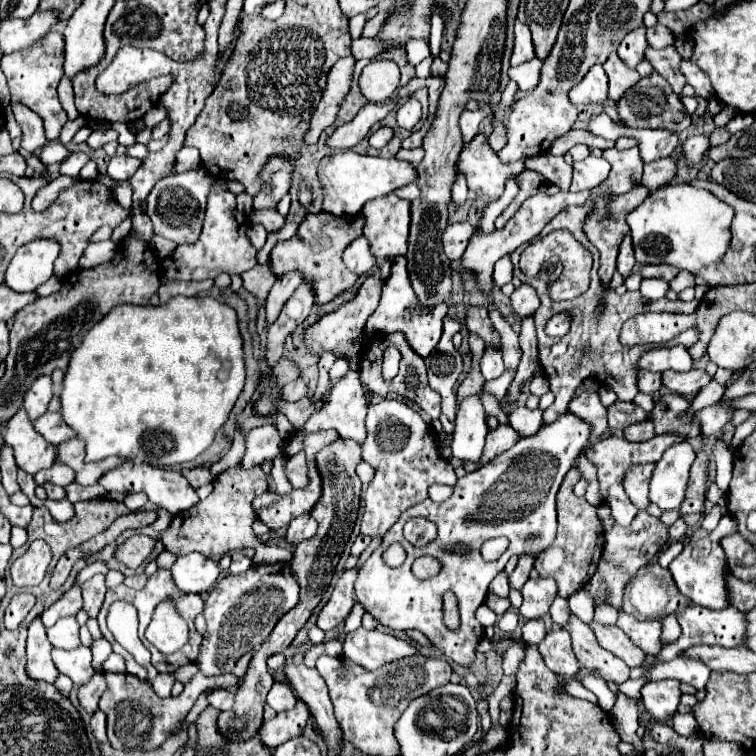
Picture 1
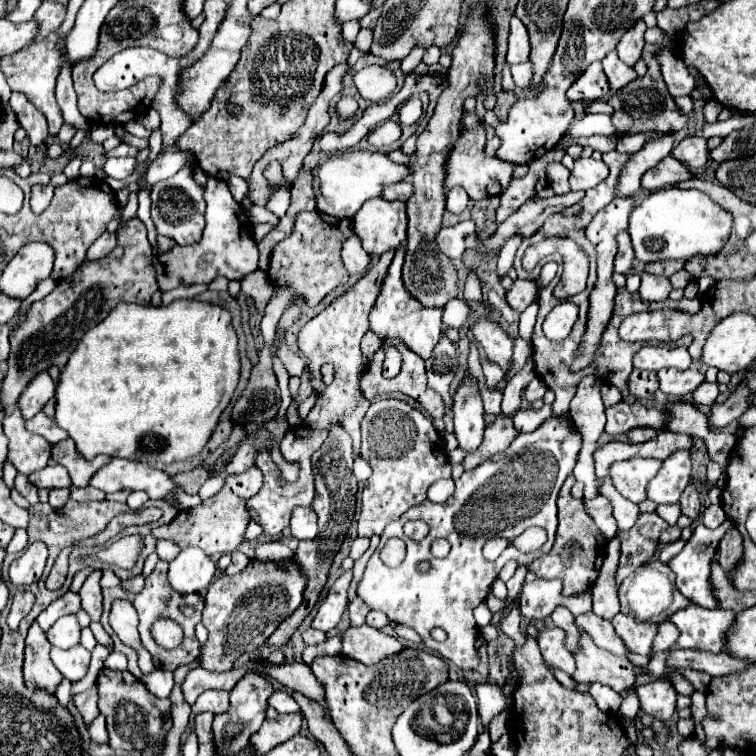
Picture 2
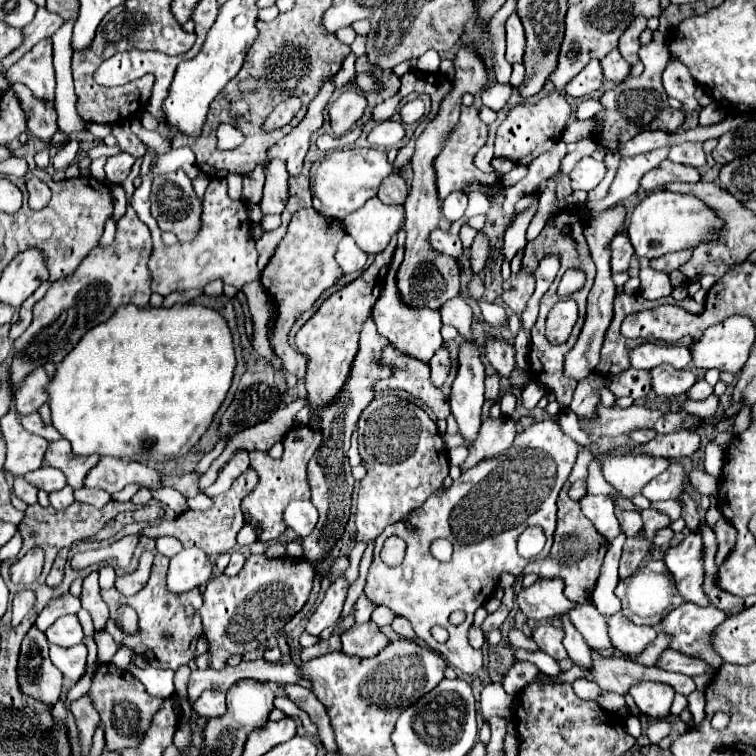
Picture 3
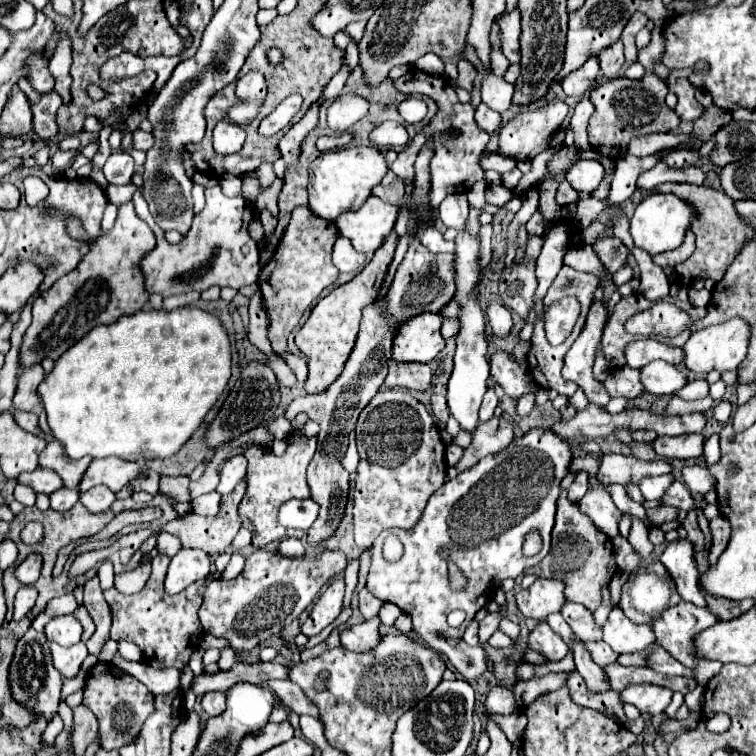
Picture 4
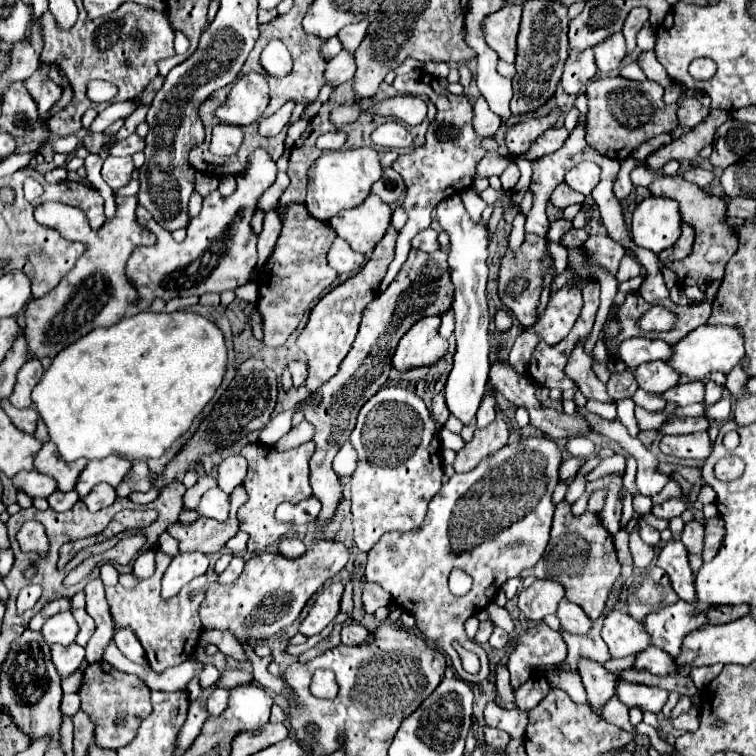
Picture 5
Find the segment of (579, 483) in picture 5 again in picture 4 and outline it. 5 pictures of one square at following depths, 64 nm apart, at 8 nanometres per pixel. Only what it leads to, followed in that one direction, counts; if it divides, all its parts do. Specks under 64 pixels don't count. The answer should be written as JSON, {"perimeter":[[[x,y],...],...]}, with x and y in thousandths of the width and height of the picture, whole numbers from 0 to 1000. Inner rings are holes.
{"perimeter":[[[770,622],[762,627],[762,632],[751,648],[751,661],[757,661],[762,667],[775,653],[775,648],[778,648],[778,624]]]}

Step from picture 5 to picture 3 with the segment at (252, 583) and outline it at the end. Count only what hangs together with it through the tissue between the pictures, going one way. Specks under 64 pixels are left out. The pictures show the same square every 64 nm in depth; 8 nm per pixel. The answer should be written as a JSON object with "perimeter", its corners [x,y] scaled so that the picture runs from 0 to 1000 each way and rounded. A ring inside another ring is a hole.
{"perimeter":[[[349,733],[331,735],[315,762],[302,765],[291,759],[272,772],[270,799],[265,804],[265,817],[270,839],[278,847],[278,881],[294,886],[307,865],[325,865],[344,857],[357,841],[368,839],[392,810],[407,796],[415,762],[455,759],[460,751],[460,738],[450,735],[439,743],[437,757],[421,754],[402,738],[352,738]]]}

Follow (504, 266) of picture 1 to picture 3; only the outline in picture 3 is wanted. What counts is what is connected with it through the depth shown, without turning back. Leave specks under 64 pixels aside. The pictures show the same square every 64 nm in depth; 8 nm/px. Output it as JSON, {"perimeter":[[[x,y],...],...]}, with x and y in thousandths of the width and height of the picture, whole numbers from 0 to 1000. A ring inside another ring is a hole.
{"perimeter":[[[706,265],[706,267],[696,275],[696,280],[685,283],[685,286],[680,288],[677,299],[669,304],[669,310],[667,310],[667,341],[677,344],[680,336],[696,323],[696,302],[698,302],[701,291],[706,288],[709,275],[712,275],[712,265]]]}

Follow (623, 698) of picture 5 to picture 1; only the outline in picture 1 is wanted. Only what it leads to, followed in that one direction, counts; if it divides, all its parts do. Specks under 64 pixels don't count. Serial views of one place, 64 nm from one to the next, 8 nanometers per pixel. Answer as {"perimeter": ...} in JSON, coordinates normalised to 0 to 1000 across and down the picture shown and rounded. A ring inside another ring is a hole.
{"perimeter":[[[870,899],[857,902],[849,913],[849,931],[857,939],[857,944],[868,955],[884,955],[899,929],[899,902],[897,899]]]}

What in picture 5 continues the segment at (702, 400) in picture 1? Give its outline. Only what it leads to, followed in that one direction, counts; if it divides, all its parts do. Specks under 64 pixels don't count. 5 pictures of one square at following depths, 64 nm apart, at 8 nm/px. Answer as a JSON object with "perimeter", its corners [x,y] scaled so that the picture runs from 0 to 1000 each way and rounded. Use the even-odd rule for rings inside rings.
{"perimeter":[[[905,505],[905,508],[897,508],[894,513],[886,513],[884,519],[876,519],[873,526],[881,532],[892,532],[894,537],[910,537],[915,532],[929,532],[931,508],[929,505]]]}

